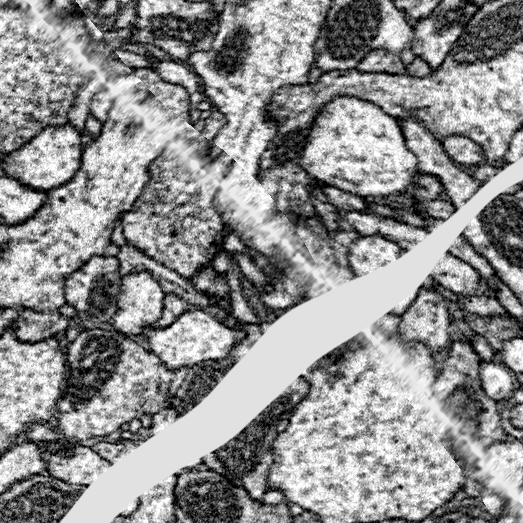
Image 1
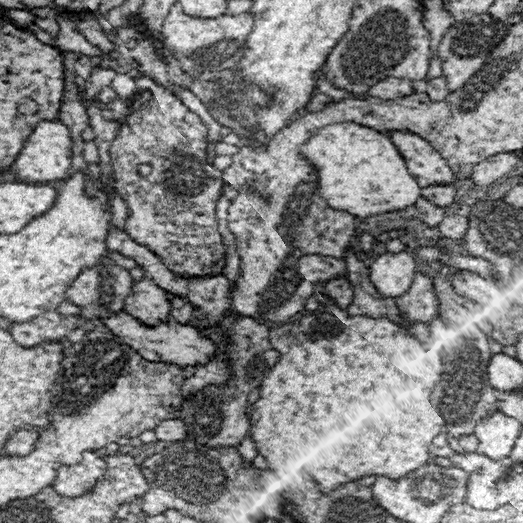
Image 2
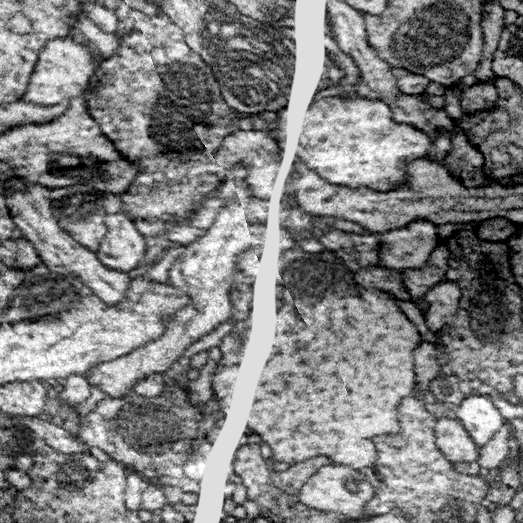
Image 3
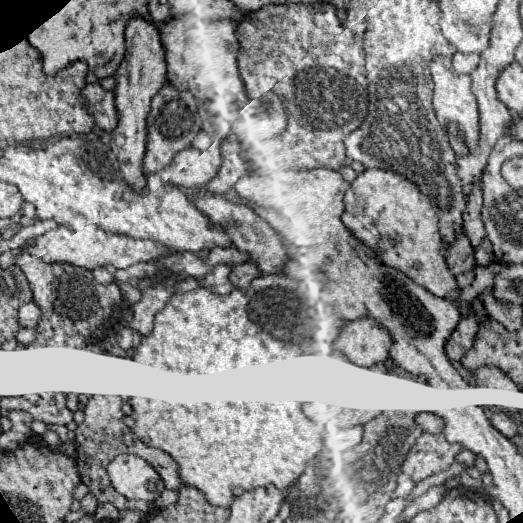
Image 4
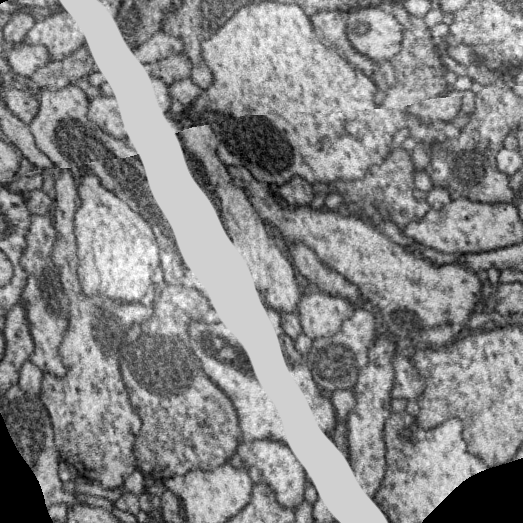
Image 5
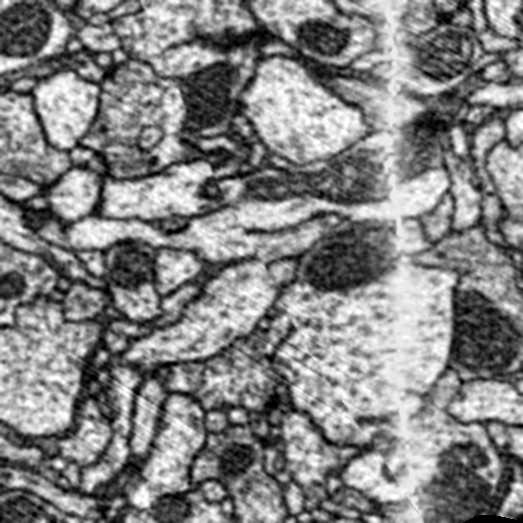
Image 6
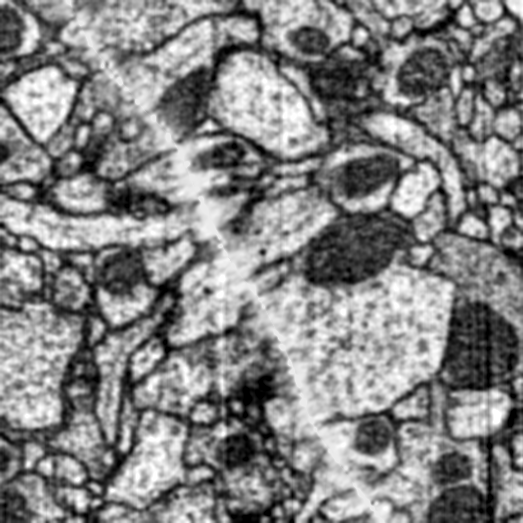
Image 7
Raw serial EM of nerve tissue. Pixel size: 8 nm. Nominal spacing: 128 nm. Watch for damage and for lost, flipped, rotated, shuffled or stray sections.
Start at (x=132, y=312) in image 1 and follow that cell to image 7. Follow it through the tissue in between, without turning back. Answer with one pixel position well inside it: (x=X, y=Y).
(x=161, y=265)

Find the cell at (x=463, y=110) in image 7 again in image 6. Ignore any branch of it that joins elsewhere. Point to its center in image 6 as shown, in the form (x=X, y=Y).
(x=477, y=115)

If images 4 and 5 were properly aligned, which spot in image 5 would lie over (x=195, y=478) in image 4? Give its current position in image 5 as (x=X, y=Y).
(x=320, y=27)

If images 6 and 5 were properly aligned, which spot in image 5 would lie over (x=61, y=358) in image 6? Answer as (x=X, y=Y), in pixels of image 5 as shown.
(x=455, y=367)

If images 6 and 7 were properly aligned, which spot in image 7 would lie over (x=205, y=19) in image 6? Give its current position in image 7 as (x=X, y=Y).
(x=184, y=29)

